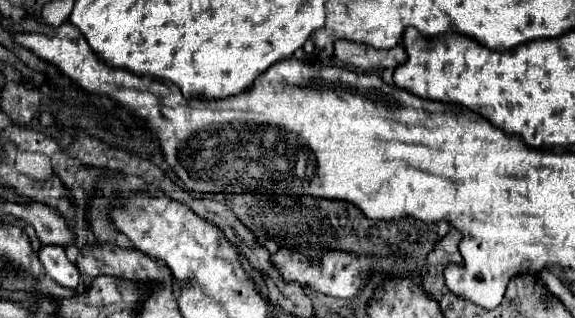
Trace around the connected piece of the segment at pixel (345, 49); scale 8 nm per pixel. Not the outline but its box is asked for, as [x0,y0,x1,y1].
[333,41,407,69]

